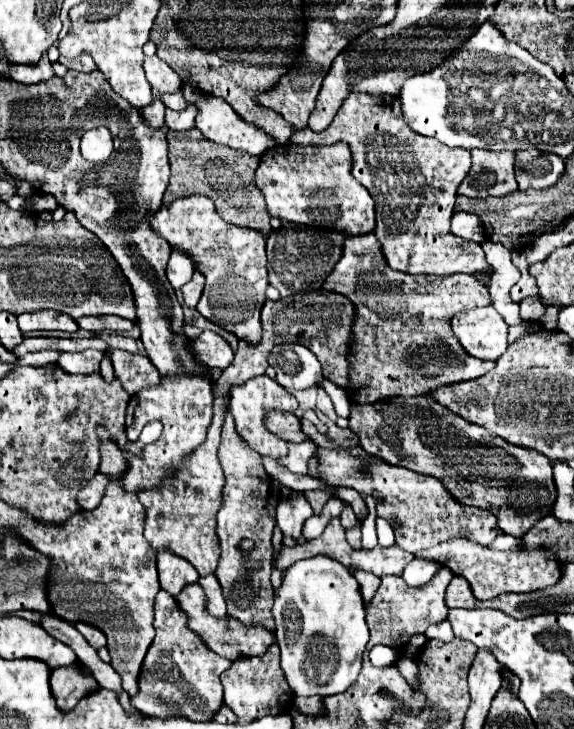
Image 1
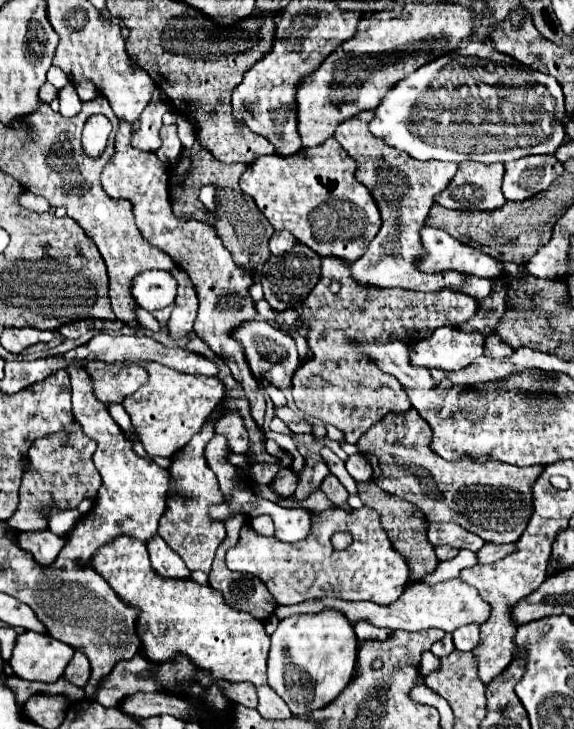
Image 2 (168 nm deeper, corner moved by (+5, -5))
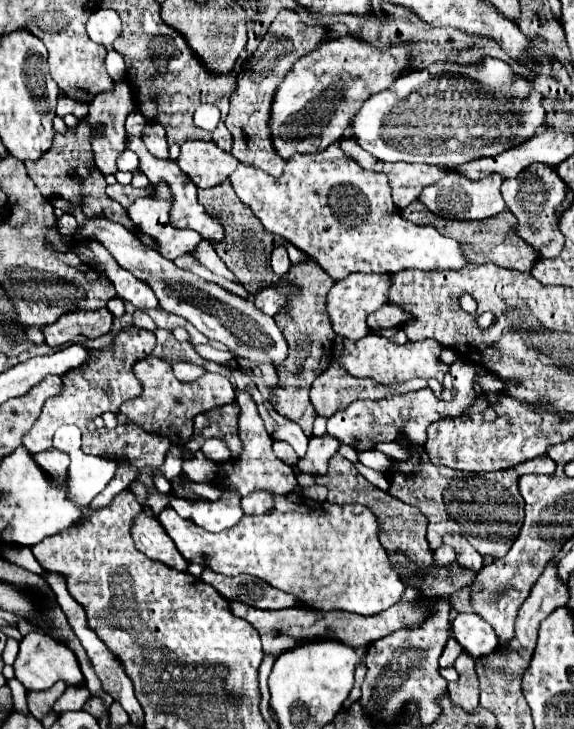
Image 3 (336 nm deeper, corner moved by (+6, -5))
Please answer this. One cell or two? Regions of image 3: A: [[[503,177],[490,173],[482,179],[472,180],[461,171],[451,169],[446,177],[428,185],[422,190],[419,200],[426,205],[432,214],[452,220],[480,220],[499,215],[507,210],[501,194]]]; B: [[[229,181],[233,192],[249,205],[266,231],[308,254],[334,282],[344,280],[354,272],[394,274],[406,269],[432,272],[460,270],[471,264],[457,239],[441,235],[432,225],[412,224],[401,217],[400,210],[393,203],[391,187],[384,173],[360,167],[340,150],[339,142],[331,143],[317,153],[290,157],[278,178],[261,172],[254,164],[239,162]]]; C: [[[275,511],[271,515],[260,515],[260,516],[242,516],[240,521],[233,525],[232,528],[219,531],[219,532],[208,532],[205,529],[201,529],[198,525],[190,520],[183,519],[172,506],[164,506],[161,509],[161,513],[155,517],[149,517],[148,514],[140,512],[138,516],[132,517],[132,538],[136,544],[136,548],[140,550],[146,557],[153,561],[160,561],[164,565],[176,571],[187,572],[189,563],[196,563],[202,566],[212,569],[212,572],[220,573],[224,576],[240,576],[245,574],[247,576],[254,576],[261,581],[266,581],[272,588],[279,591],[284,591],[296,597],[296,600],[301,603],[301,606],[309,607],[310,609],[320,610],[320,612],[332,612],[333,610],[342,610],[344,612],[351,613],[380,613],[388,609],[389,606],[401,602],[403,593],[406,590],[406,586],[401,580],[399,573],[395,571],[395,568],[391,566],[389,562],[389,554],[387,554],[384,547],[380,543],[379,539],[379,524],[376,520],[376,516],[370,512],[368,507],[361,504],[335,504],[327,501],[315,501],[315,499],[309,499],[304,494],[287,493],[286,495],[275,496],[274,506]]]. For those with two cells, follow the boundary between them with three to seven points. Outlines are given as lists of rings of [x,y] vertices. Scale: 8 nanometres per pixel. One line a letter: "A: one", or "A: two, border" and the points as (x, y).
A: one
B: one
C: two, border (157, 516), (157, 521), (179, 553), (189, 562)

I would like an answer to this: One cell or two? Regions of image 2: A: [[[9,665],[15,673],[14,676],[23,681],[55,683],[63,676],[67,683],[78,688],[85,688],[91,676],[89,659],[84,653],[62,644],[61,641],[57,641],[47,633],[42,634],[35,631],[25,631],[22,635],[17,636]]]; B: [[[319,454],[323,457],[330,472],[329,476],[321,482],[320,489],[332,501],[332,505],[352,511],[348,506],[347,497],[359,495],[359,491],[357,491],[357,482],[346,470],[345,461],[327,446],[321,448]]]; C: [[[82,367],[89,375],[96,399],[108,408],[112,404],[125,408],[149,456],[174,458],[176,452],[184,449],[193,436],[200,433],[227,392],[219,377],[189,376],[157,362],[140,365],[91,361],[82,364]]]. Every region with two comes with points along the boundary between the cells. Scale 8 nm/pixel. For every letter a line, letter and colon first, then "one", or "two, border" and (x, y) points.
A: two, border (75, 650), (68, 663), (62, 675)
B: two, border (330, 474), (333, 474), (338, 479), (349, 495)
C: two, border (143, 365), (146, 374), (145, 382), (129, 394), (120, 404)

